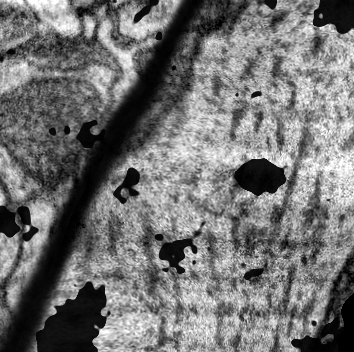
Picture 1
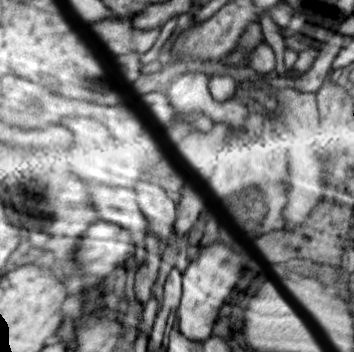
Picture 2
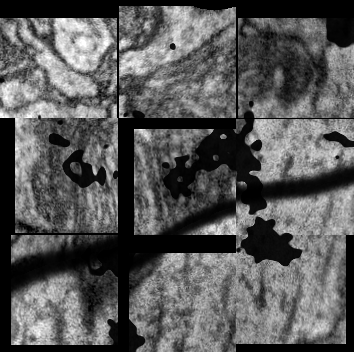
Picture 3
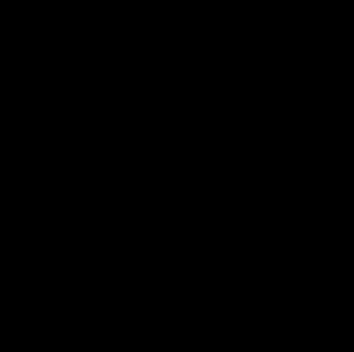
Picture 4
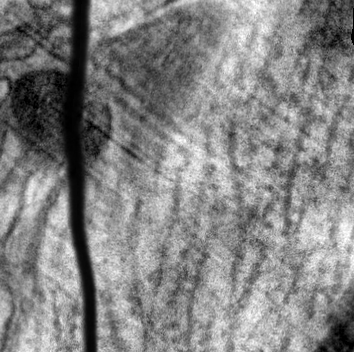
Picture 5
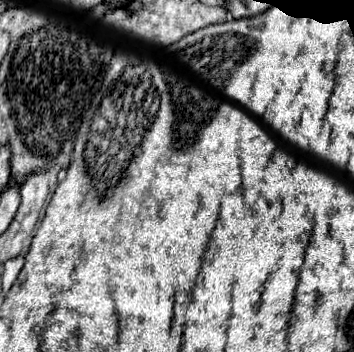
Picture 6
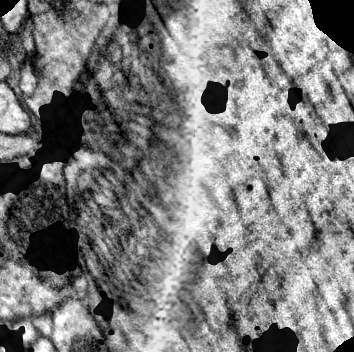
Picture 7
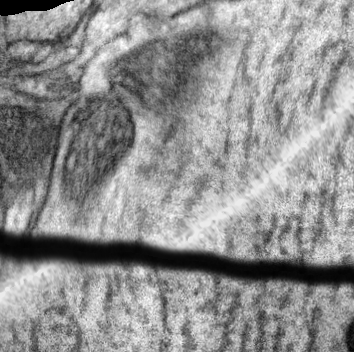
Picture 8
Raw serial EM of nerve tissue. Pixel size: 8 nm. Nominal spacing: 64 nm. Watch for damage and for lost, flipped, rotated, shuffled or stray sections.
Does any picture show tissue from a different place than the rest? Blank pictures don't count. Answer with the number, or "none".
2

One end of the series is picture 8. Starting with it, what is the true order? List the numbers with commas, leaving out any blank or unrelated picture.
8, 5, 6, 1, 7, 3

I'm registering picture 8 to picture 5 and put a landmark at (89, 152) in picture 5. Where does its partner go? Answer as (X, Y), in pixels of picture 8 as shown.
(106, 172)

